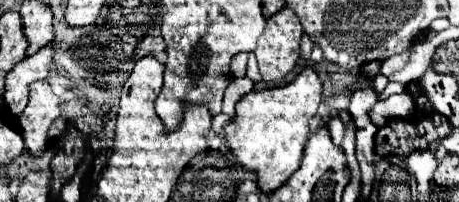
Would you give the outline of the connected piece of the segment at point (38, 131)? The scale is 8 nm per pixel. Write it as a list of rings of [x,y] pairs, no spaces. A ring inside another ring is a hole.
[[[39,81],[31,85],[29,91],[29,105],[19,115],[19,133],[25,141],[25,149],[33,157],[41,157],[47,151],[47,131],[51,123],[59,117],[61,107],[59,107],[59,97],[51,91],[47,81]]]

